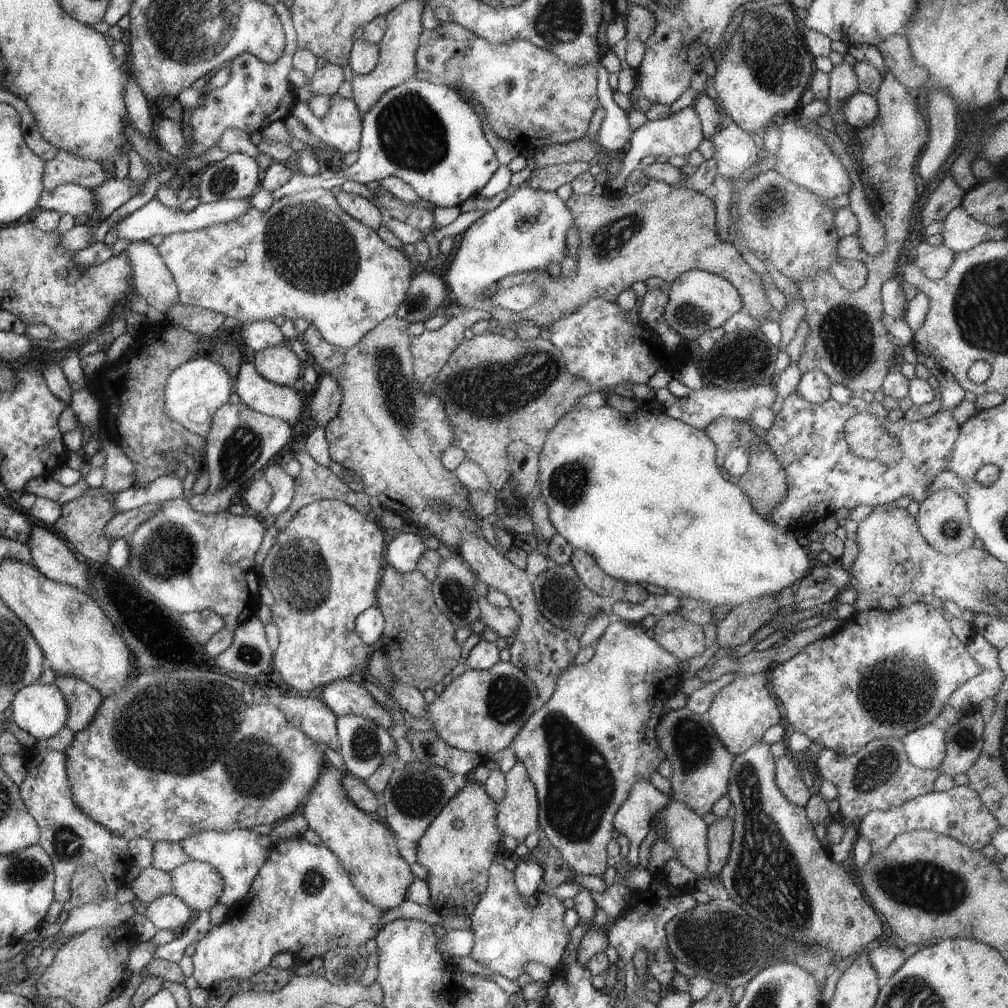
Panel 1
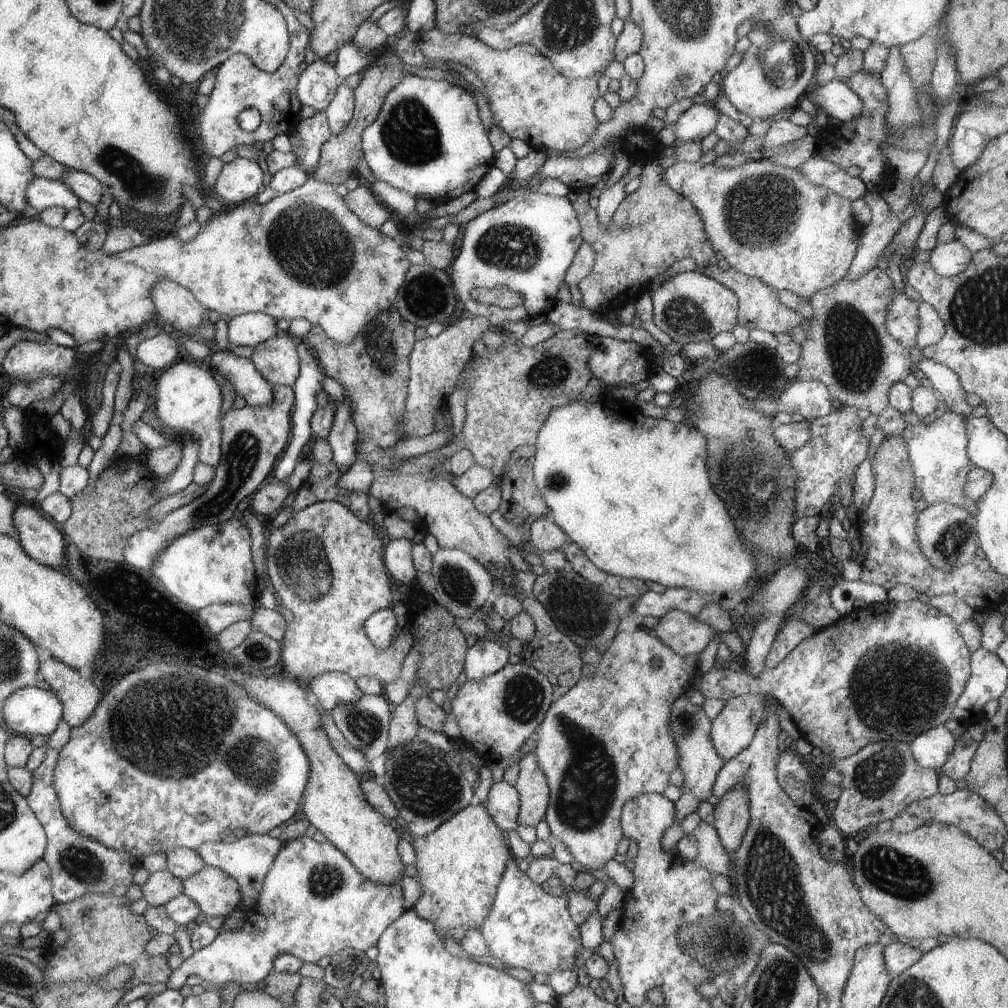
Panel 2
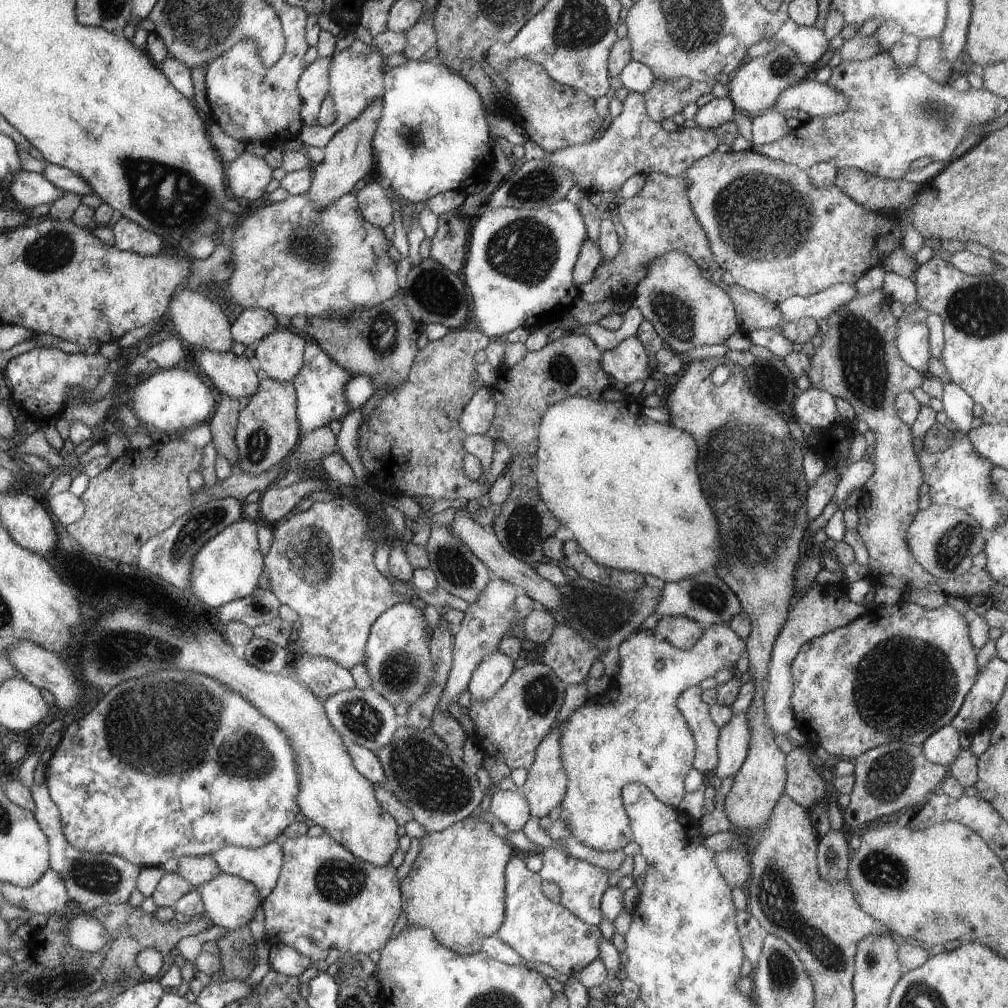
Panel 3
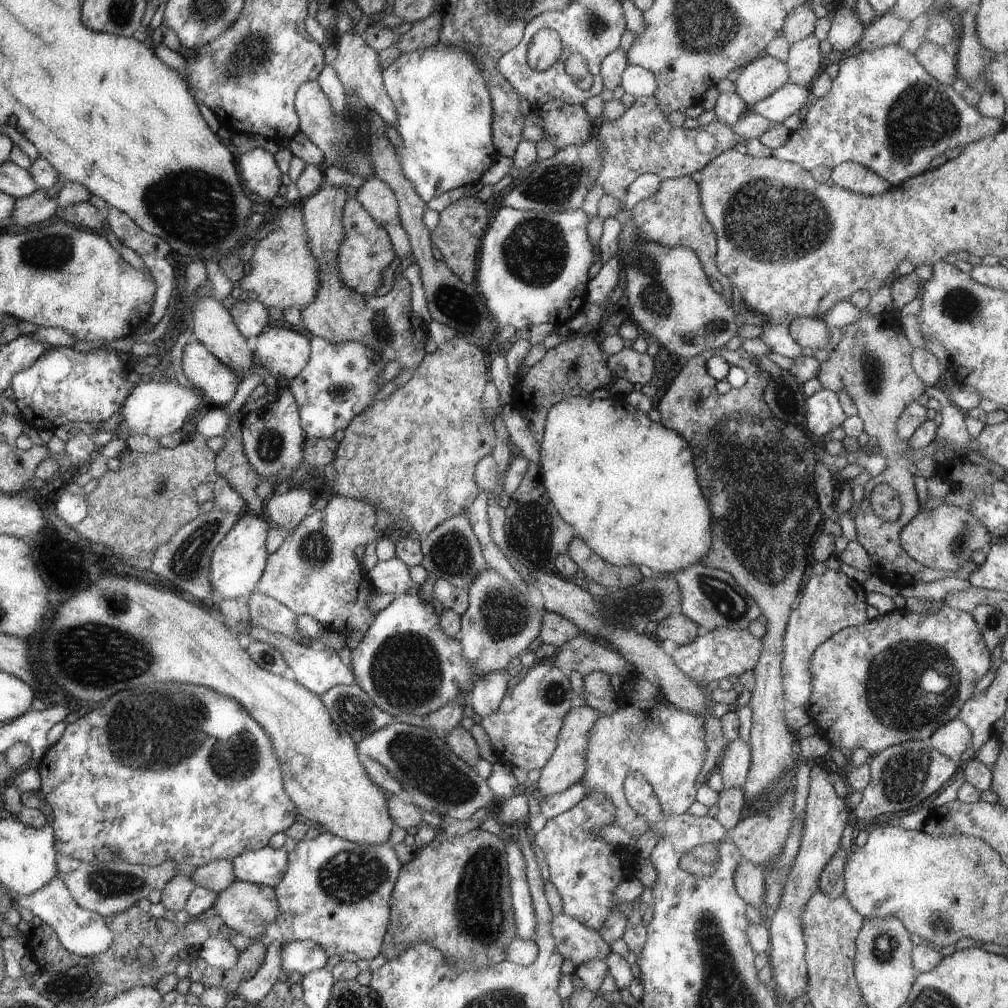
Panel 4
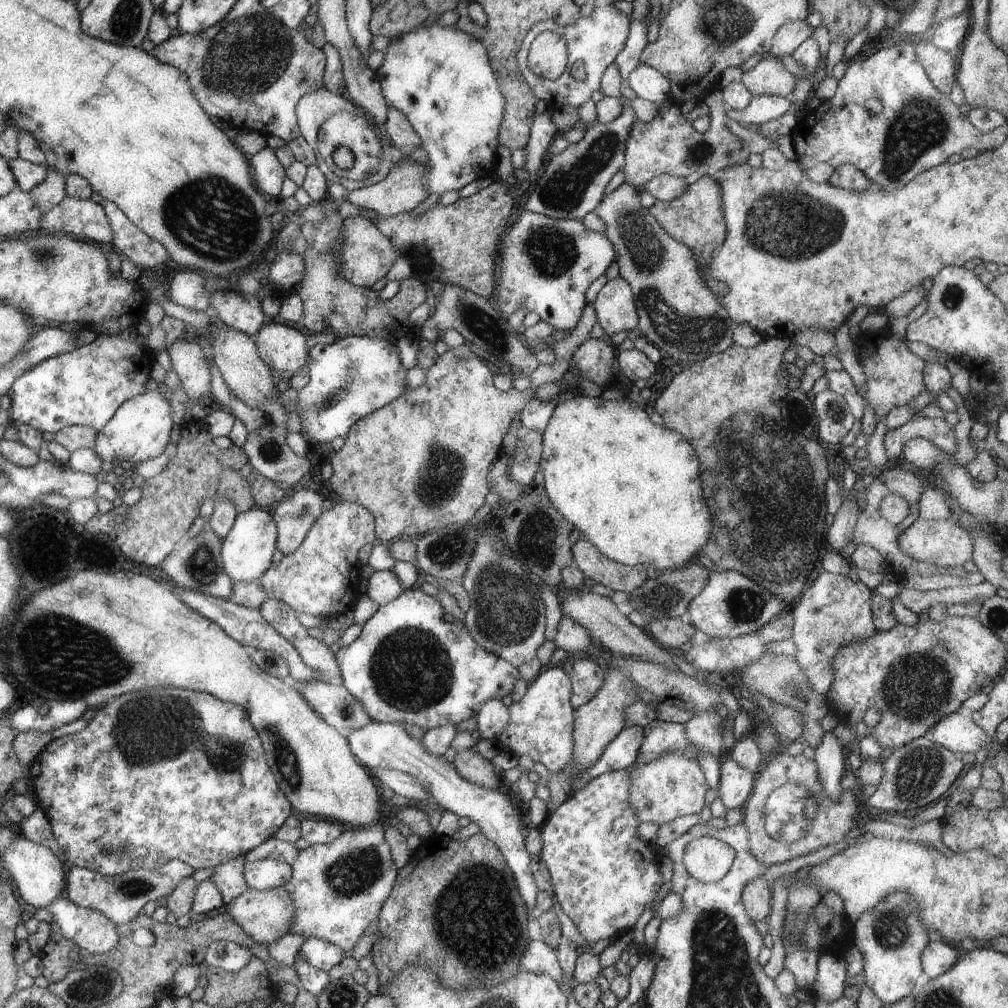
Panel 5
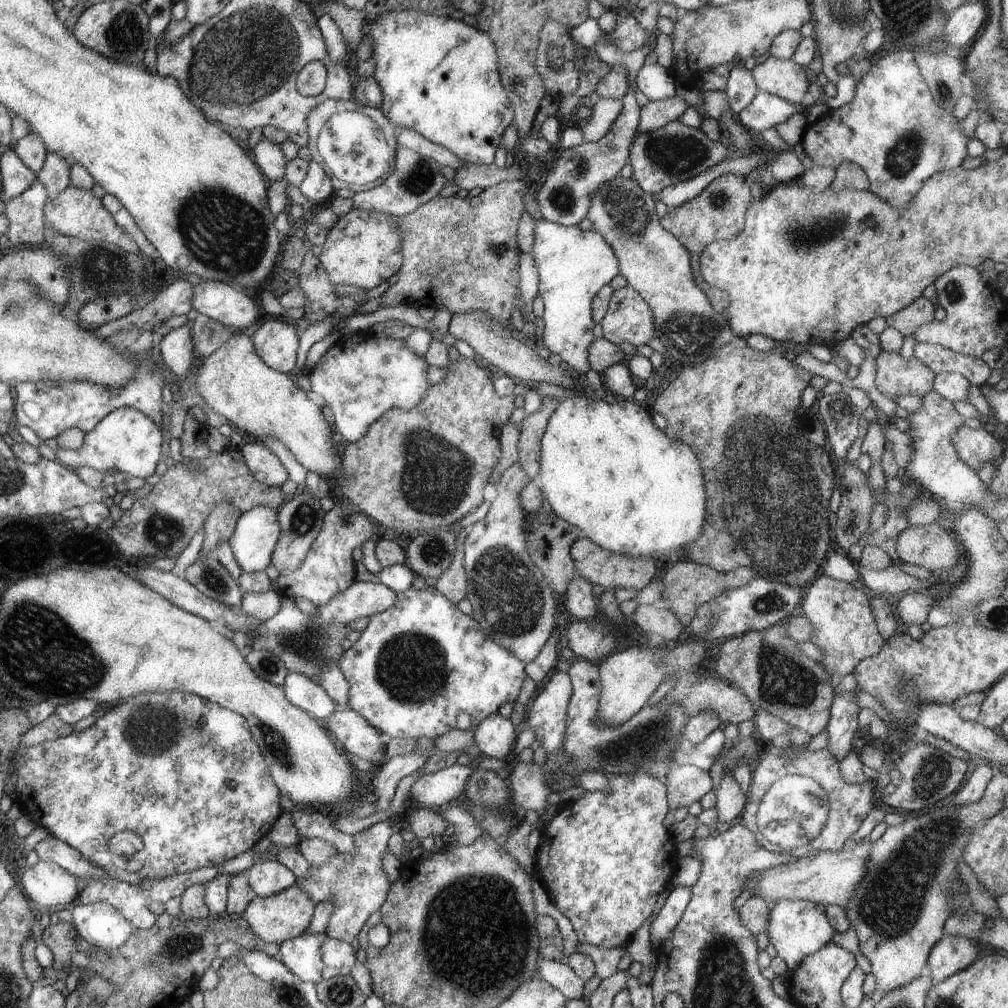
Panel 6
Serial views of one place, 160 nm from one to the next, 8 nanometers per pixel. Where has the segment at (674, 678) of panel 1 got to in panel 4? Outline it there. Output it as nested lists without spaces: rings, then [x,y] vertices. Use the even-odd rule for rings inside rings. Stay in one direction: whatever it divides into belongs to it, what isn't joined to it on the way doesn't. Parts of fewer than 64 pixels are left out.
[[[720,627],[709,631],[702,637],[695,638],[690,644],[678,646],[669,641],[660,642],[662,648],[674,659],[677,667],[691,679],[698,681],[735,680],[740,674],[753,670],[759,661],[763,642],[756,638],[748,629],[736,630]],[[641,679],[634,682],[631,692],[617,694],[617,709],[612,714],[601,714],[589,732],[586,755],[587,769],[582,778],[587,788],[587,795],[592,791],[602,791],[617,810],[613,825],[621,826],[626,832],[637,837],[649,830],[650,825],[641,814],[638,814],[629,805],[625,797],[623,784],[629,772],[639,772],[646,777],[660,802],[660,808],[665,817],[688,813],[688,808],[695,801],[698,788],[697,778],[702,772],[707,755],[704,736],[704,717],[677,709],[663,697],[659,688],[650,681]]]

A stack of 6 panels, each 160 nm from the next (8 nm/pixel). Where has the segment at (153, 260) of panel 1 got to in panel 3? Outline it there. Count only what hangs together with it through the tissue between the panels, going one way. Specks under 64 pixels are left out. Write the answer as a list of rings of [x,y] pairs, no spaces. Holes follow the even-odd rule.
[[[180,291],[171,300],[171,307],[167,308],[167,319],[174,323],[175,329],[181,336],[192,344],[194,350],[208,349],[214,352],[227,353],[234,344],[235,337],[231,332],[231,322],[226,308],[218,300],[203,293]]]

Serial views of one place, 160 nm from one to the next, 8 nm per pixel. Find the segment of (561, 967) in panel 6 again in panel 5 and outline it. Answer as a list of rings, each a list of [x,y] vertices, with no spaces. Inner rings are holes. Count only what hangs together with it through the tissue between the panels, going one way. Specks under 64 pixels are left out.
[[[537,940],[530,941],[521,958],[518,972],[550,975],[560,984],[563,981],[563,970],[558,964],[556,955],[557,949],[546,943]]]

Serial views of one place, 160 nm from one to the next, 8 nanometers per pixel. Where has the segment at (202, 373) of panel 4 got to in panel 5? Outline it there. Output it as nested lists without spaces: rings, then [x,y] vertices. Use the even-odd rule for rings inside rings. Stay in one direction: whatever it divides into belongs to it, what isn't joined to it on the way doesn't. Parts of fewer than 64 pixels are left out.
[[[178,338],[167,351],[172,362],[172,371],[181,380],[187,400],[210,398],[210,370],[202,344],[197,340]]]

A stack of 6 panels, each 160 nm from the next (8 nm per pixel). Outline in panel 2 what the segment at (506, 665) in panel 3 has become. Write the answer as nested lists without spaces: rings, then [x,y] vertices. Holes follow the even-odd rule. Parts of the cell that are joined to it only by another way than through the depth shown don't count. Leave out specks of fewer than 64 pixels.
[[[489,638],[478,639],[465,654],[463,671],[467,680],[480,681],[504,668],[510,656],[506,647]]]

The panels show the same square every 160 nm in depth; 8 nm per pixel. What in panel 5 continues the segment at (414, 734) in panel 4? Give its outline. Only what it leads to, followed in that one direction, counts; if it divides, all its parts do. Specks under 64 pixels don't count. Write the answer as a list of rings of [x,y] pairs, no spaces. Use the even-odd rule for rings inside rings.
[[[369,722],[360,728],[351,730],[348,740],[354,755],[368,768],[390,769],[402,771],[412,775],[423,784],[429,792],[429,802],[436,802],[443,810],[450,810],[459,817],[466,816],[470,822],[478,825],[484,836],[487,836],[504,855],[508,868],[515,876],[519,891],[527,904],[529,918],[538,916],[535,906],[537,894],[535,875],[530,871],[530,855],[525,847],[524,834],[524,810],[518,804],[512,802],[508,788],[488,790],[480,785],[472,784],[464,780],[454,768],[452,762],[446,760],[446,756],[432,756],[424,750],[421,740],[413,739],[402,724]]]

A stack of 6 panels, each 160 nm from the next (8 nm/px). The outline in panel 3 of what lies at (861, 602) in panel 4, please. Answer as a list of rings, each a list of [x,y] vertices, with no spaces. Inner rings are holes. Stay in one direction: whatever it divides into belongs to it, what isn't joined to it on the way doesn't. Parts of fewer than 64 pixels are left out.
[[[814,582],[805,588],[805,591],[796,599],[796,604],[789,609],[784,628],[780,631],[773,646],[769,662],[768,682],[765,685],[767,725],[773,730],[775,737],[782,736],[782,734],[787,735],[792,728],[797,726],[796,715],[791,705],[793,695],[792,663],[802,645],[813,638],[850,624],[866,611],[863,604],[849,600],[846,586],[848,586],[846,582],[828,585]]]

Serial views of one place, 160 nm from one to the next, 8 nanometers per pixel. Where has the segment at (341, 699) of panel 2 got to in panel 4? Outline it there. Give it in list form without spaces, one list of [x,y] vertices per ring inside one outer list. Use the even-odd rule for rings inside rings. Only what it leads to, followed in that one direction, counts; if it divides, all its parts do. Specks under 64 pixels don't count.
[[[250,624],[249,635],[256,641],[269,644],[281,652],[287,665],[294,671],[294,678],[297,683],[304,685],[304,688],[321,695],[323,692],[330,690],[336,685],[354,685],[355,676],[351,668],[344,664],[336,650],[330,647],[322,650],[314,650],[310,647],[301,645],[295,640],[288,638],[280,633],[267,631],[265,628]]]

